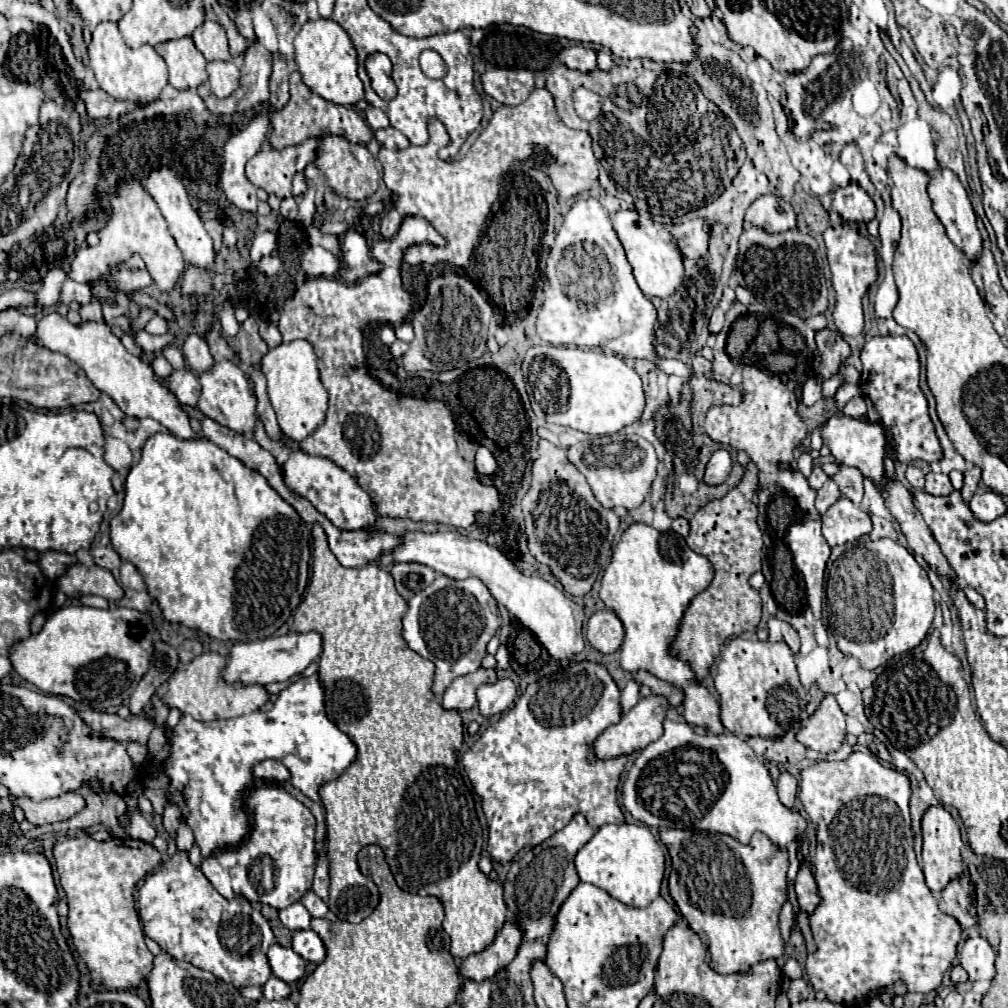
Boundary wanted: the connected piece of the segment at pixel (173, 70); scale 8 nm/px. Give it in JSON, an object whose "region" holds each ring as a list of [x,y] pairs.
{"region":[[[190,37],[160,43],[154,49],[168,65],[168,83],[172,87],[180,91],[196,89],[208,79],[204,55],[194,47],[194,41]]]}

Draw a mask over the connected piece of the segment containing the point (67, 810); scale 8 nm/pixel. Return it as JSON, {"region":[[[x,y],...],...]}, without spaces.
{"region":[[[64,793],[64,797],[52,797],[44,801],[32,801],[30,797],[18,797],[16,803],[22,807],[26,821],[32,825],[46,825],[74,817],[86,807],[86,801],[80,793]]]}

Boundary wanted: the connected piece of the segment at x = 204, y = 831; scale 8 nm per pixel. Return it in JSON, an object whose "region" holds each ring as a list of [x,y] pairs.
{"region":[[[318,675],[298,679],[296,683],[280,691],[274,707],[266,713],[254,711],[250,715],[242,715],[226,721],[208,721],[208,723],[200,723],[188,715],[182,715],[172,737],[172,753],[164,763],[166,773],[170,777],[168,801],[180,807],[184,821],[192,827],[196,843],[202,849],[202,857],[208,857],[218,849],[238,845],[248,833],[248,815],[244,809],[242,795],[246,793],[248,783],[252,781],[252,773],[248,773],[250,767],[262,759],[282,761],[290,771],[290,783],[312,801],[318,801],[318,787],[322,783],[340,777],[342,771],[356,759],[354,743],[342,731],[338,731],[338,727],[326,717],[324,691],[318,681]]]}

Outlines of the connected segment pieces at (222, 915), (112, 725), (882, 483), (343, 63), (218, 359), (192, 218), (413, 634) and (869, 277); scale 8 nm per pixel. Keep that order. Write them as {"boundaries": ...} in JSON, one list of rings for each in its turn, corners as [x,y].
{"boundaries":[[[[176,851],[166,863],[162,863],[152,875],[148,875],[138,889],[138,913],[144,925],[144,933],[154,939],[162,947],[162,951],[170,953],[176,961],[186,961],[198,969],[210,971],[214,977],[220,977],[222,981],[232,983],[238,989],[248,985],[262,987],[264,981],[272,977],[266,959],[266,949],[276,943],[274,933],[264,921],[264,917],[254,917],[252,911],[254,909],[246,897],[226,899],[216,889],[212,889],[204,873],[190,863],[188,851]]],[[[92,709],[78,711],[78,715],[92,729],[92,733],[96,733],[96,737],[108,737],[120,743],[134,741],[140,745],[148,745],[148,735],[154,729],[152,721],[144,717],[136,717],[136,715],[132,715],[130,721],[124,721],[118,715],[98,713]]],[[[830,417],[822,429],[822,439],[830,447],[830,453],[836,457],[836,463],[860,469],[862,475],[868,477],[880,491],[886,489],[886,485],[890,483],[884,469],[886,429],[880,423],[870,423],[870,421],[850,419],[850,417]]],[[[332,19],[306,21],[294,39],[294,49],[296,49],[296,63],[300,67],[298,71],[302,75],[302,81],[316,95],[336,105],[356,105],[360,99],[364,99],[364,87],[356,75],[356,67],[358,67],[356,51],[352,49],[352,41],[348,39],[346,31],[336,21]]],[[[210,329],[206,339],[208,339],[208,345],[210,345],[210,351],[214,355],[214,367],[212,367],[210,373],[202,373],[198,377],[200,385],[202,385],[202,395],[200,395],[200,401],[198,401],[198,409],[206,417],[210,417],[212,421],[216,421],[216,423],[240,433],[240,435],[250,435],[258,417],[256,417],[256,397],[248,389],[248,377],[244,375],[244,371],[238,365],[234,365],[228,359],[228,357],[232,357],[232,351],[218,331]]],[[[152,169],[148,179],[146,179],[146,191],[154,197],[154,201],[158,203],[168,229],[172,233],[172,237],[176,239],[176,245],[182,249],[186,263],[196,265],[196,267],[204,267],[204,269],[214,269],[214,249],[212,249],[212,239],[208,237],[208,233],[202,227],[202,221],[198,217],[198,213],[194,211],[194,207],[190,205],[190,197],[182,185],[182,181],[176,177],[176,173],[172,173],[172,169]]],[[[438,575],[428,589],[408,599],[408,609],[402,619],[402,637],[410,649],[436,665],[432,693],[440,699],[444,689],[456,677],[474,673],[480,667],[480,661],[486,655],[486,645],[500,625],[502,619],[496,599],[480,579],[470,577],[456,581],[446,575]]],[[[843,223],[843,229],[828,227],[824,231],[824,243],[828,249],[828,261],[832,271],[832,287],[836,293],[836,305],[834,305],[834,323],[842,335],[856,337],[864,329],[864,317],[862,317],[862,299],[870,287],[870,283],[876,281],[876,253],[872,243],[862,237],[856,228],[848,223]]]]}

